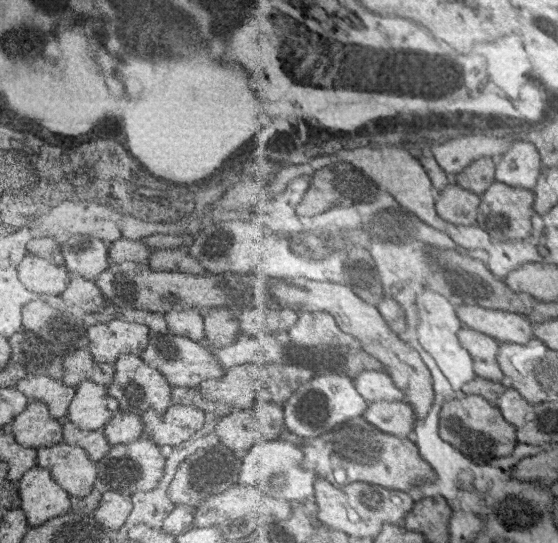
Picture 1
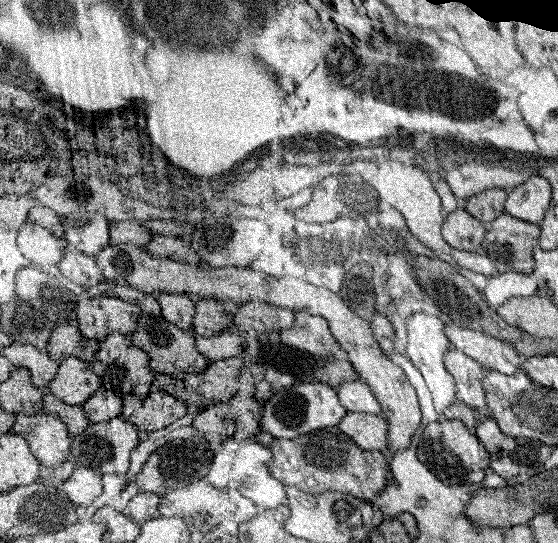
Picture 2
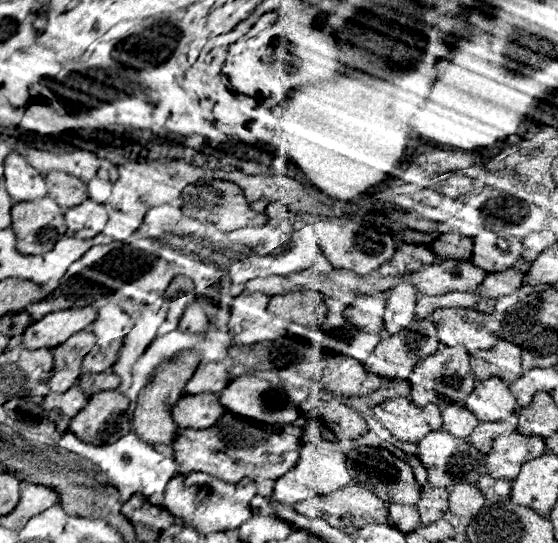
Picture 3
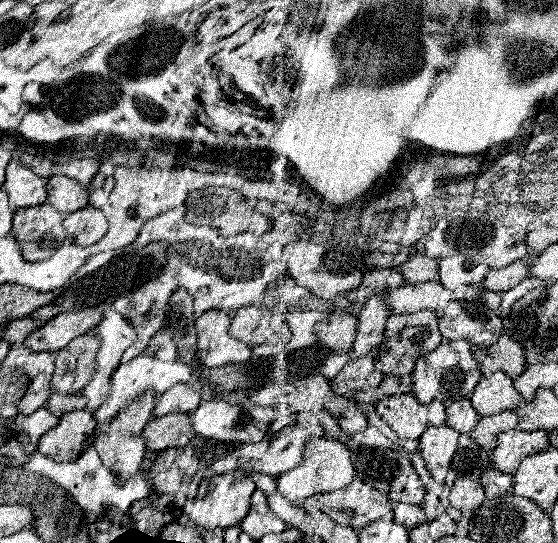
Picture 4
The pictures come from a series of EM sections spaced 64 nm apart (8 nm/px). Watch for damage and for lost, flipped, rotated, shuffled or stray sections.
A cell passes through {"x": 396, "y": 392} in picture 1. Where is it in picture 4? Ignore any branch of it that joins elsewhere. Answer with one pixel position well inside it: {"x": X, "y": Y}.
{"x": 181, "y": 399}

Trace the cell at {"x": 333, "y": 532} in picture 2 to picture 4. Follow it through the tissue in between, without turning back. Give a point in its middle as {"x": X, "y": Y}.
{"x": 219, "y": 500}

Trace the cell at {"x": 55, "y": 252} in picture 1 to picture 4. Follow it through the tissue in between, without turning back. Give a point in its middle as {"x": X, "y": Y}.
{"x": 538, "y": 240}

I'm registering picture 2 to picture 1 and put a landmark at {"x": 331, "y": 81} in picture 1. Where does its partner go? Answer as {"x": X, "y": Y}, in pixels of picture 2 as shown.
{"x": 355, "y": 89}

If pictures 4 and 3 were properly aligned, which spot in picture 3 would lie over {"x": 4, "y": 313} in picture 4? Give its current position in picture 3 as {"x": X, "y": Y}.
{"x": 4, "y": 308}

